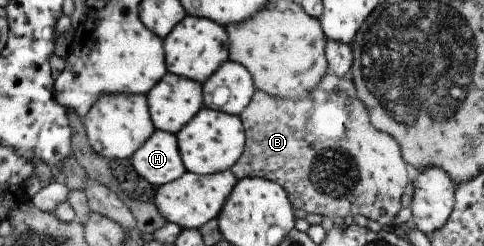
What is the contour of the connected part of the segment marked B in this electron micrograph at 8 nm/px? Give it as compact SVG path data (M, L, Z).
M326 72L320 82L311 90L308 90L301 98L281 98L278 96L269 96L260 90L255 90L251 95L249 104L243 109L243 112L238 116L244 130L244 147L243 152L237 162L230 168L231 173L237 180L244 178L259 177L277 183L283 191L293 210L300 209L305 214L315 214L321 217L341 222L347 215L354 220L365 223L368 220L377 222L380 226L392 228L392 220L400 211L400 198L405 185L407 185L407 172L405 163L401 158L400 148L397 146L396 140L387 135L387 133L379 132L368 119L368 112L364 104L356 97L352 80L348 77L336 77L330 72Z

